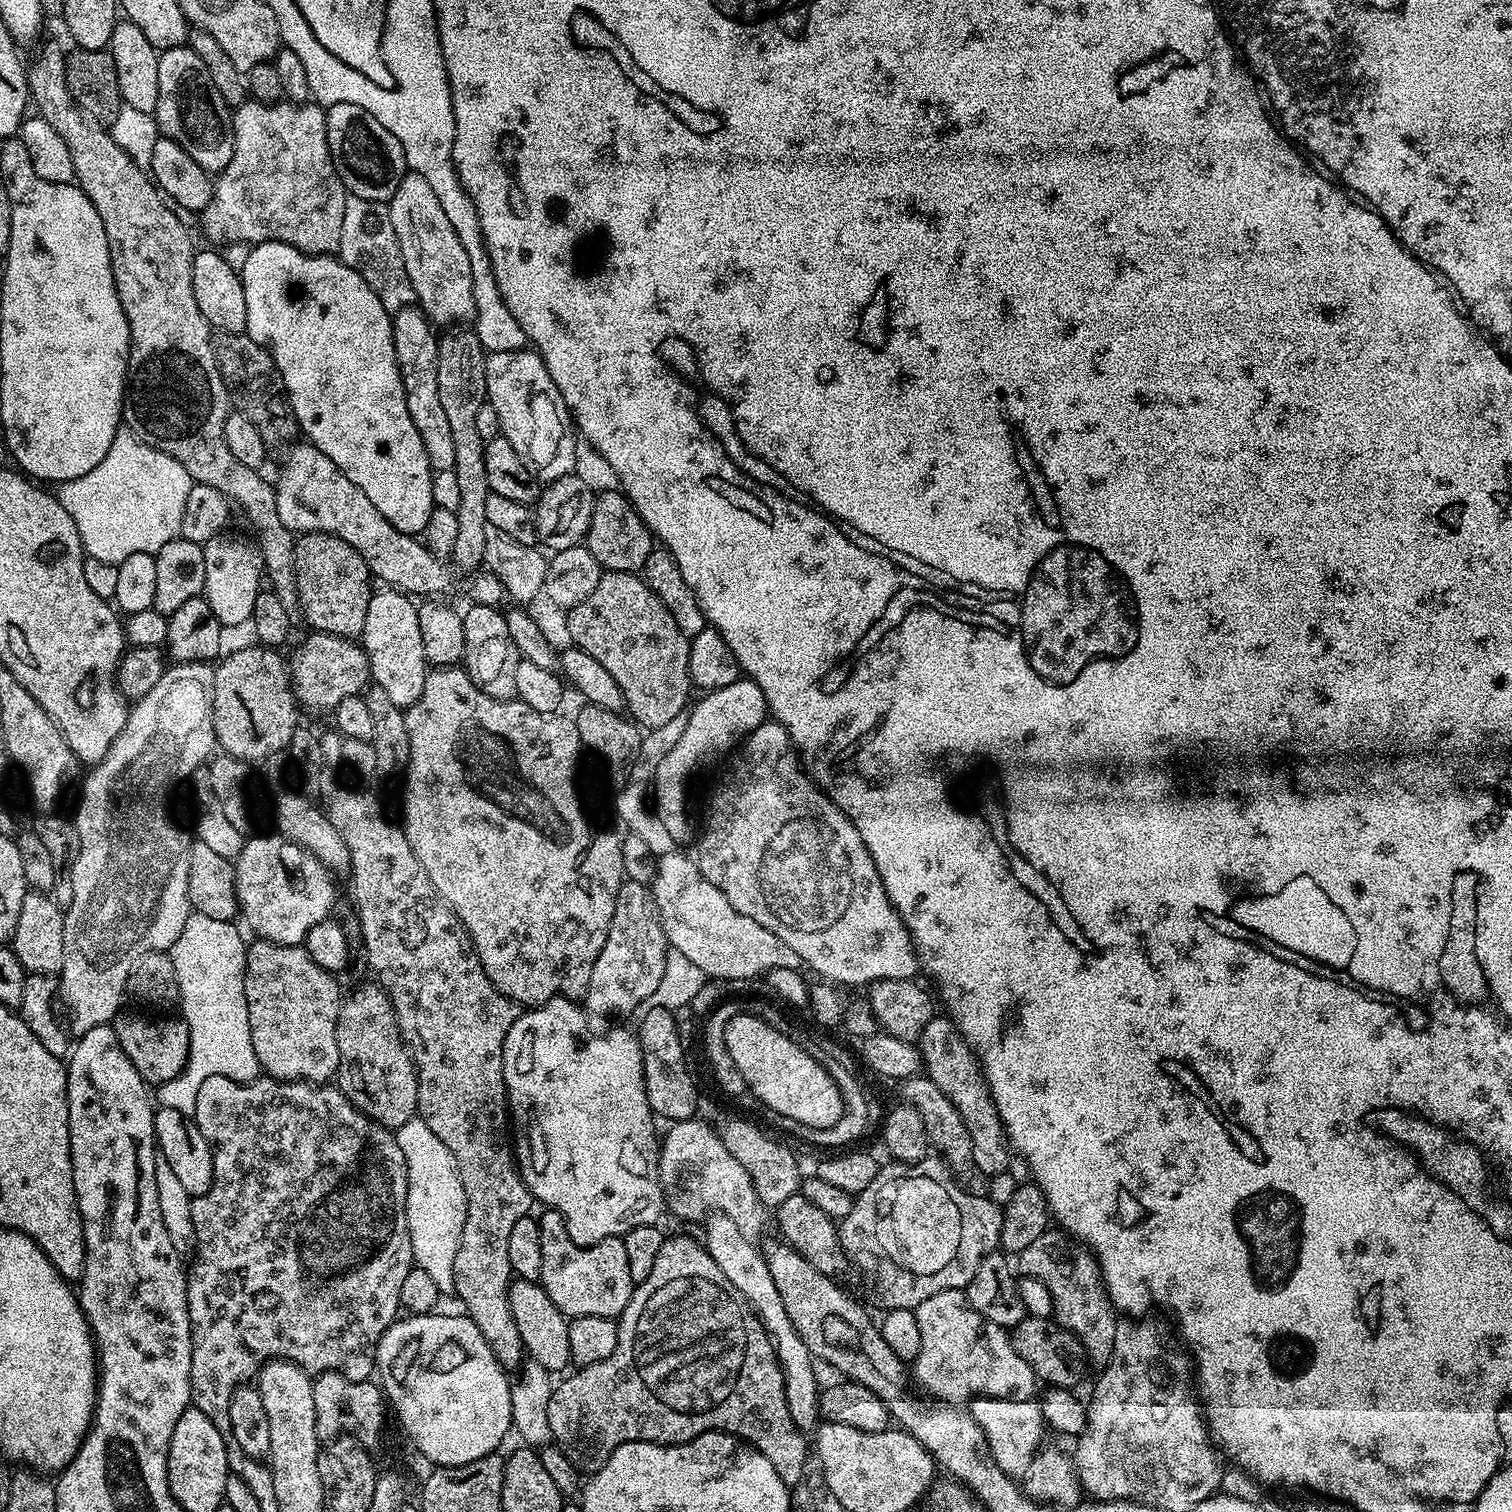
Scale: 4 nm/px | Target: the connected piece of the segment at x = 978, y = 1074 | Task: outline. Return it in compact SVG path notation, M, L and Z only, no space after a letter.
M936 1014L926 1024L926 1030L922 1030L918 1049L928 1079L934 1082L934 1086L938 1086L938 1090L942 1090L942 1094L946 1094L946 1098L950 1098L950 1102L954 1102L954 1110L962 1114L962 1122L966 1122L966 1130L970 1130L972 1153L978 1170L982 1170L982 1174L989 1178L1009 1171L1010 1145L1004 1133L1004 1123L1000 1121L994 1106L994 1098L984 1080L980 1061L964 1040L963 1034L947 1015Z

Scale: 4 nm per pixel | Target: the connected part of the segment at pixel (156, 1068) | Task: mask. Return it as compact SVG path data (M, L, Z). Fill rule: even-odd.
M121 1010L111 1023L112 1029L118 1034L118 1042L130 1058L134 1070L149 1085L159 1086L170 1082L186 1066L190 1050L190 1034L183 1019L151 1020L148 1016L135 1016L132 1012Z

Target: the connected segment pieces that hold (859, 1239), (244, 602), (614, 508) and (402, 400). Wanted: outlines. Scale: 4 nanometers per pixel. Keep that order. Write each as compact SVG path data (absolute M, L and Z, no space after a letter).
M925 1158L916 1164L902 1164L899 1162L888 1162L881 1167L880 1173L874 1178L874 1182L870 1182L870 1186L866 1186L866 1190L862 1190L852 1201L852 1209L850 1214L846 1214L844 1219L839 1221L840 1241L842 1242L842 1250L848 1255L849 1261L860 1272L865 1272L872 1279L872 1288L880 1295L880 1300L884 1303L885 1309L889 1308L911 1308L916 1309L922 1302L926 1302L926 1298L930 1298L934 1294L938 1294L942 1290L950 1290L951 1288L967 1289L970 1278L974 1278L974 1274L978 1270L978 1266L982 1262L984 1256L997 1251L1000 1242L1000 1231L1002 1230L1002 1218L1004 1213L1001 1205L998 1205L987 1195L971 1196L965 1188L961 1188L952 1169L944 1163L943 1159Z
M228 535L215 536L210 538L210 542L202 545L206 562L202 595L210 602L210 610L214 610L214 618L218 618L221 625L252 618L254 598L258 598L262 590L262 581L265 579L264 563L260 557L259 547L255 543L247 544L244 540L235 540Z
M615 491L604 492L601 496L599 493L593 499L586 546L590 554L598 558L604 572L639 573L643 569L646 558L650 558L654 547L654 537L623 491Z
M268 240L264 244L255 245L251 249L246 266L242 271L244 293L246 294L246 329L247 335L254 342L258 342L271 354L278 370L284 379L284 391L288 394L288 402L292 406L292 412L296 415L296 422L301 433L305 432L307 443L313 444L374 506L382 513L382 518L390 522L399 532L405 532L407 536L416 536L423 533L424 527L430 522L430 514L433 510L432 503L432 478L433 470L430 466L430 458L426 454L426 446L422 446L422 434L418 434L418 426L414 426L414 418L410 418L410 410L406 406L406 394L404 383L400 377L400 367L396 364L396 351L394 350L394 334L392 333L392 316L382 306L378 294L366 286L362 274L358 274L350 266L346 266L335 255L307 256L302 250L298 250L289 244L283 244L277 240Z

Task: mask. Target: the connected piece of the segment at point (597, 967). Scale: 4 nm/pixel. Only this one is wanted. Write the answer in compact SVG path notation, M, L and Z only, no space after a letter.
M625 879L618 890L614 918L606 934L606 946L602 946L602 954L598 954L598 962L594 962L594 970L590 974L583 1007L595 1017L620 1016L623 1012L632 1012L636 1007L639 1009L647 1005L662 980L669 951L670 945L660 925L660 917L652 906L649 889Z

